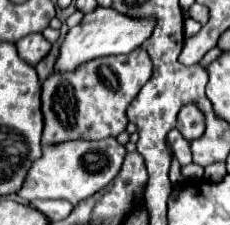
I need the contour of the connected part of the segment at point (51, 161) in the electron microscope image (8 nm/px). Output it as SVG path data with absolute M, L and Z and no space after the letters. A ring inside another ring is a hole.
M106 138L98 142L74 140L74 142L64 142L62 146L44 146L42 158L38 158L38 162L34 162L34 166L30 168L30 174L26 176L26 182L18 192L18 196L28 202L36 198L68 200L72 206L76 206L78 202L106 188L116 178L124 156L126 148L118 144L116 138Z

